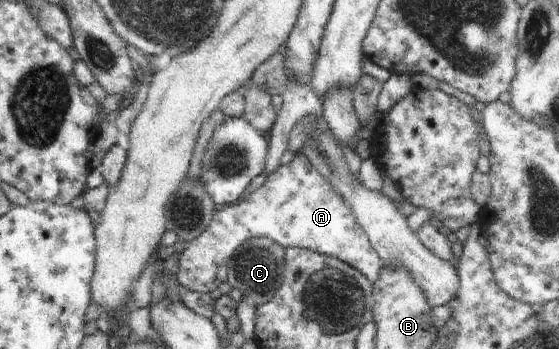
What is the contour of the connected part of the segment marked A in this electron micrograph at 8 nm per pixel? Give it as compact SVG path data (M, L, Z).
M300 152L291 163L278 166L244 201L215 210L206 231L178 253L179 269L174 277L190 291L209 294L227 281L226 263L234 251L256 236L273 239L283 248L299 247L339 259L355 267L371 284L383 266L350 206Z

